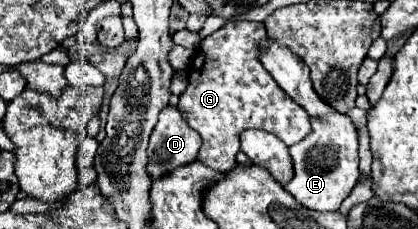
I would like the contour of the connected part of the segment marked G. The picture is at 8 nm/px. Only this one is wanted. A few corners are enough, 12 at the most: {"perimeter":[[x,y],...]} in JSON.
{"perimeter":[[263,23],[203,39],[177,109],[203,139],[197,159],[237,163],[239,133],[293,145],[307,111],[259,59]]}

